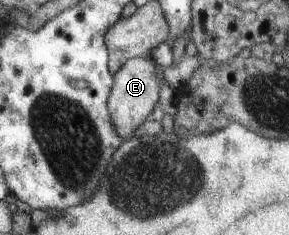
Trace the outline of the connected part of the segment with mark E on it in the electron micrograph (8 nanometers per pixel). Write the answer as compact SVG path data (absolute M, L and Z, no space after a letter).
M130 58L114 74L115 85L112 86L112 91L107 97L107 110L110 112L116 134L126 138L130 137L140 126L140 122L144 122L148 118L148 114L152 112L152 108L158 100L158 80L156 80L154 62L148 58Z

